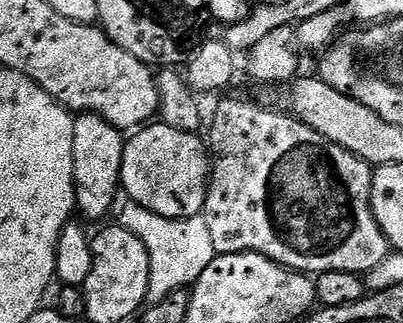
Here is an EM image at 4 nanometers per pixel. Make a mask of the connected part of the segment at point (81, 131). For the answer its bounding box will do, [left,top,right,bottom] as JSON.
[74,114,126,219]

